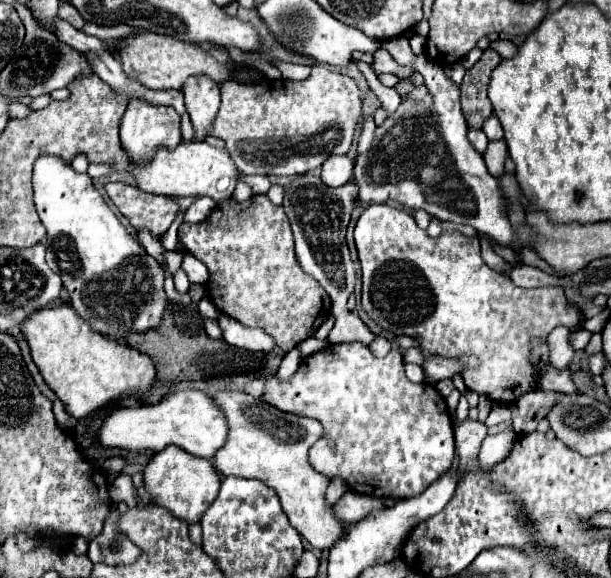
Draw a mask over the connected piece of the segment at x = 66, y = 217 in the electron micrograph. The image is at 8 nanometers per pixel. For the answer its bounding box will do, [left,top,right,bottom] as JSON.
[32,154,166,340]

